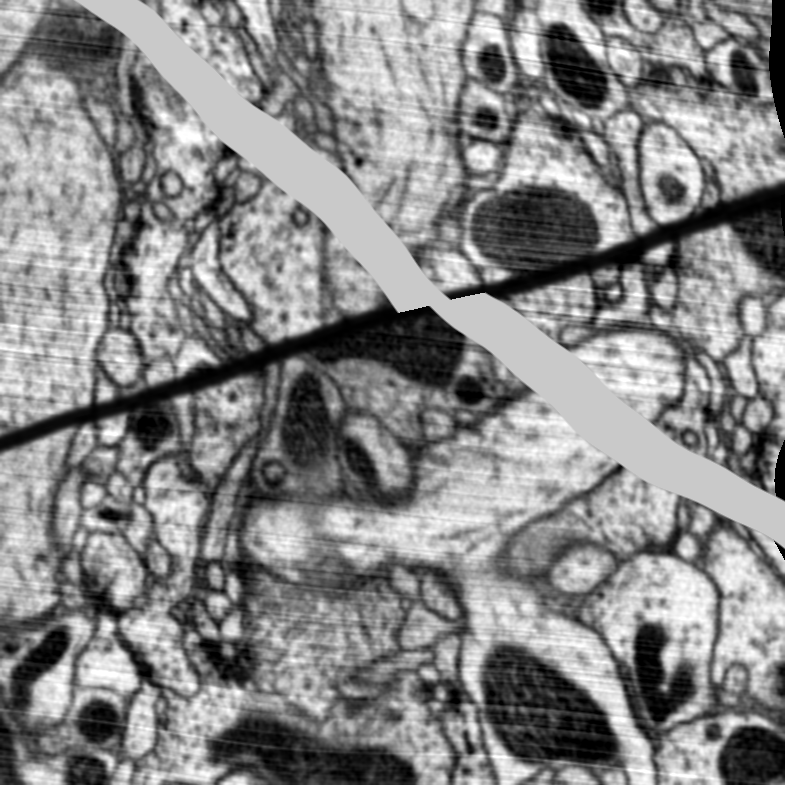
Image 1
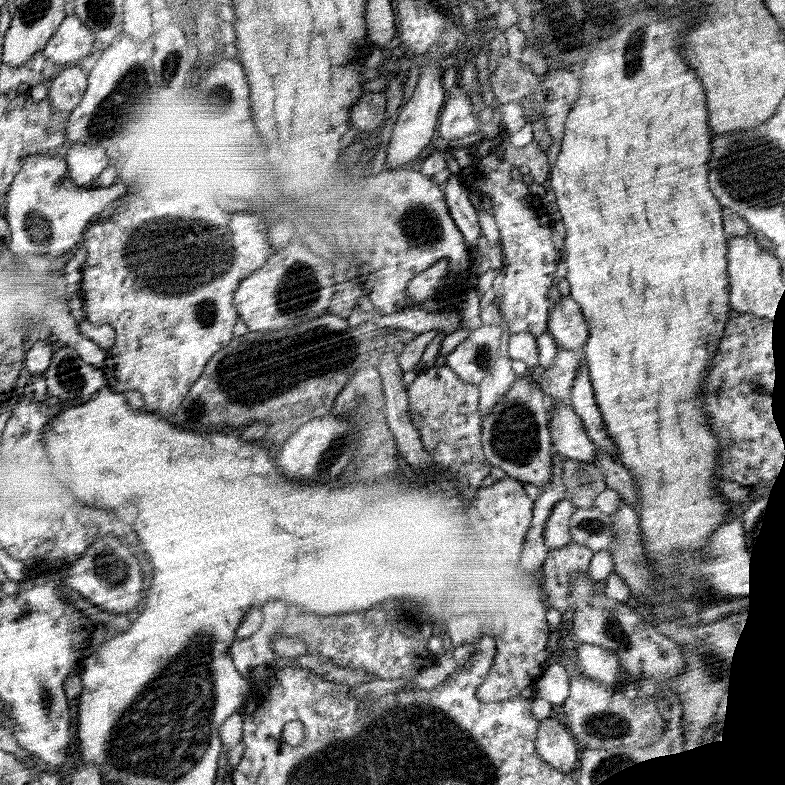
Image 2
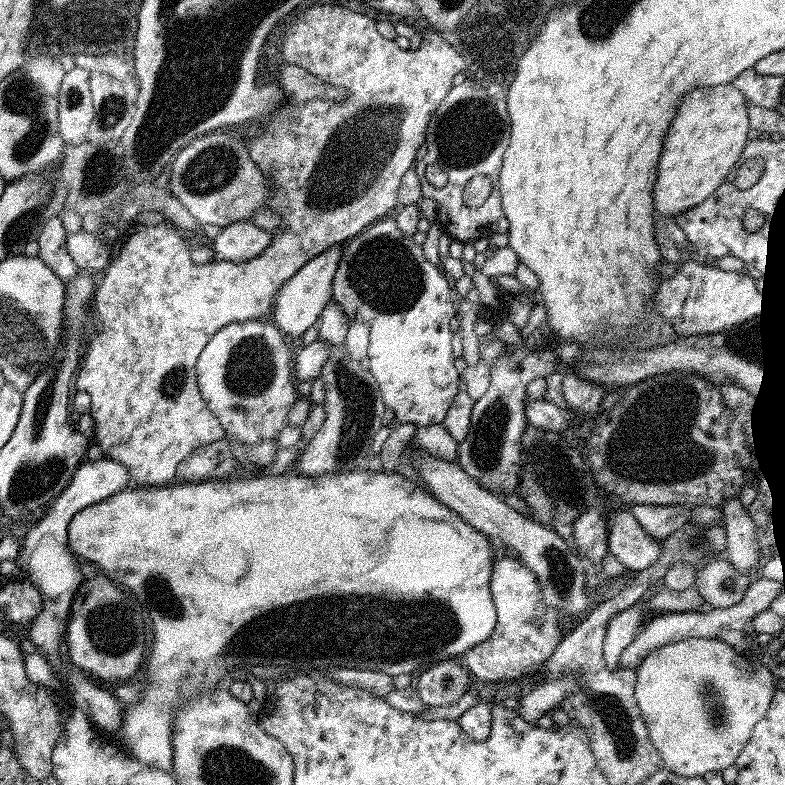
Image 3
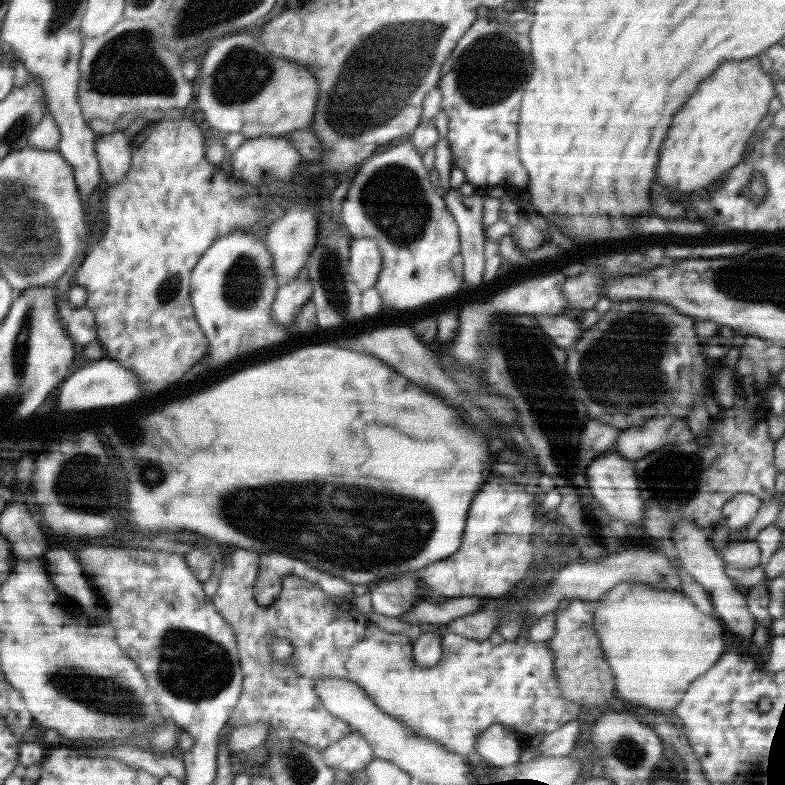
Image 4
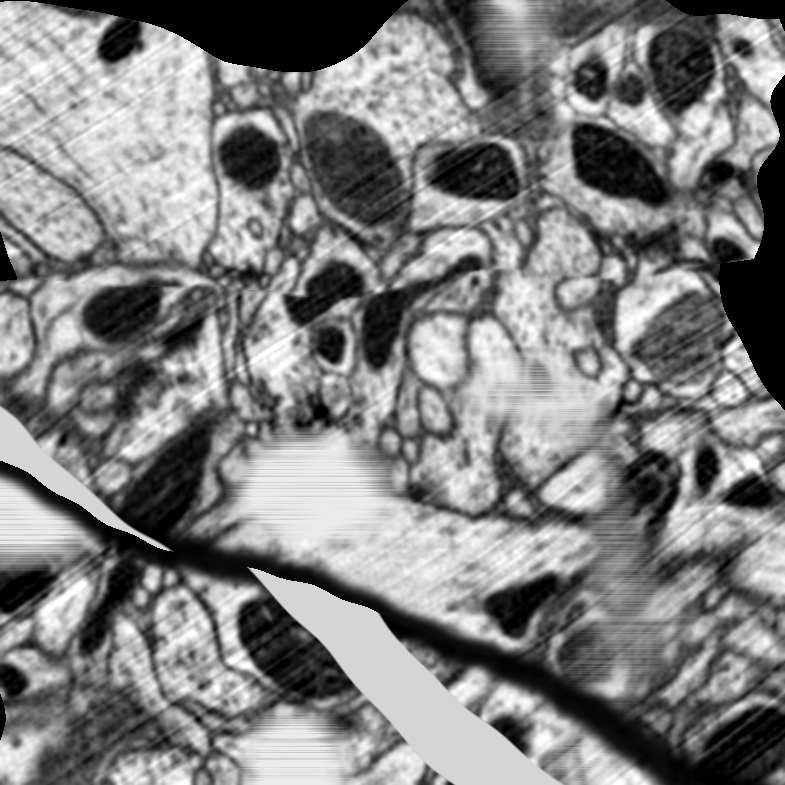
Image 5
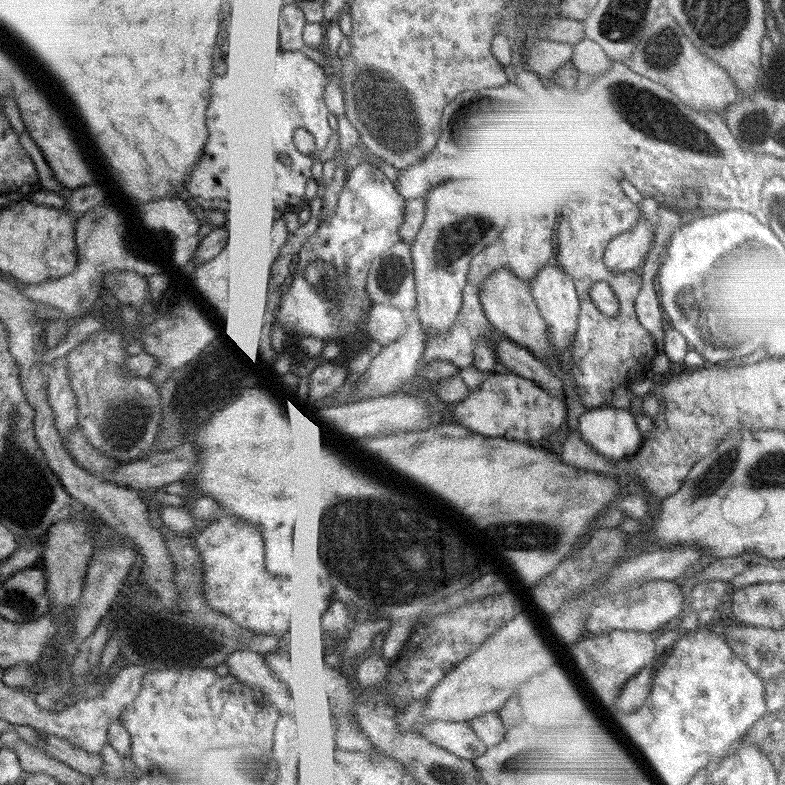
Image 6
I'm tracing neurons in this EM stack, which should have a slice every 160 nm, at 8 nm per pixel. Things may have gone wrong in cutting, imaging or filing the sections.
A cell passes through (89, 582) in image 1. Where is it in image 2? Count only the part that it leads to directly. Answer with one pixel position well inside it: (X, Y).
(560, 563)

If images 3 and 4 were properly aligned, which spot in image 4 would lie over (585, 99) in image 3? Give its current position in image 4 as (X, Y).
(616, 50)

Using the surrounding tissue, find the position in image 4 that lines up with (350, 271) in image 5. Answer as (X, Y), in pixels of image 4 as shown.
(378, 179)

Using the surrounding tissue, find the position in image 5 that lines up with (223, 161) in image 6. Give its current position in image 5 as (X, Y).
(233, 216)

